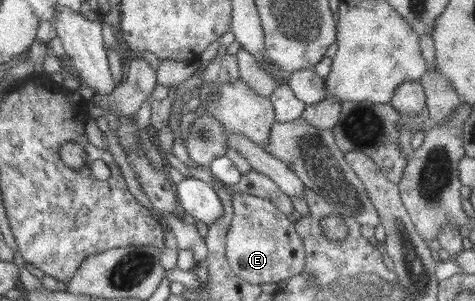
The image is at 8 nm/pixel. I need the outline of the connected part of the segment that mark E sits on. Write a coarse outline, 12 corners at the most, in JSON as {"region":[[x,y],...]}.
{"region":[[231,192],[226,258],[253,285],[305,267],[304,241],[268,199]]}

